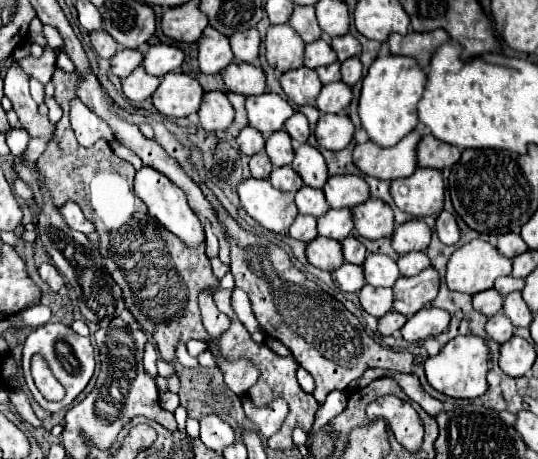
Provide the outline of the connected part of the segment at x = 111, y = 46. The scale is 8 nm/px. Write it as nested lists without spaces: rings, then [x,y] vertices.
[[[101,30],[101,32],[91,32],[89,34],[91,38],[91,44],[93,44],[93,50],[101,56],[101,58],[111,58],[115,52],[117,52],[117,44],[111,40],[111,36]]]

